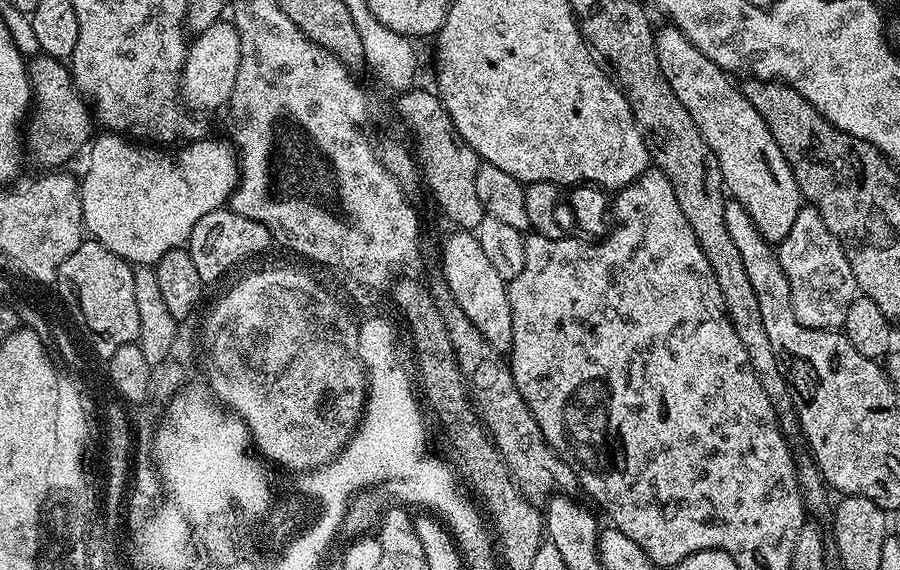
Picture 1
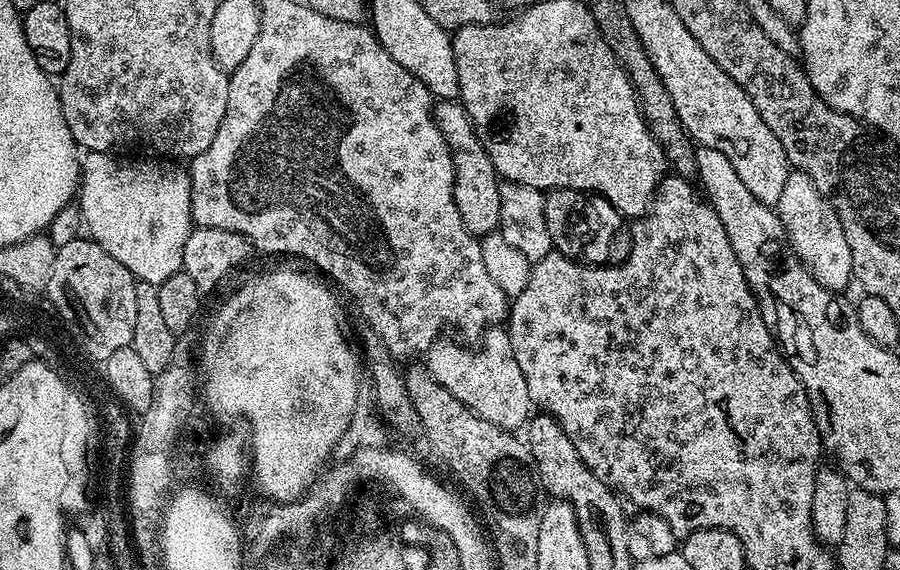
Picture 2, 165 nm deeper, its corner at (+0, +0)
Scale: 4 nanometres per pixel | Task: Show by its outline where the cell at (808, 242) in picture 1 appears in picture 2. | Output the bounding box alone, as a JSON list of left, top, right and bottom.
[774,171,854,293]

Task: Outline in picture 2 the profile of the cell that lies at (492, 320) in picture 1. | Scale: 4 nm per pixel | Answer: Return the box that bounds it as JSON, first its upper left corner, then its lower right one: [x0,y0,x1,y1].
[426,326,533,429]

